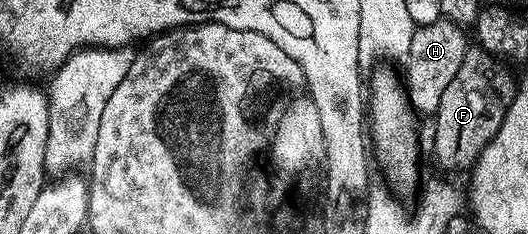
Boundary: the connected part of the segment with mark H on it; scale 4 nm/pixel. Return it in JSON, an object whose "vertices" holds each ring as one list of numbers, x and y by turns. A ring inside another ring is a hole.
{"vertices":[[440,18,432,24,416,27,413,42,409,42,409,54,402,61,402,79,405,81,405,100,416,113,434,114,439,109,441,94,445,94,449,82,461,70,461,62,469,47,464,29,451,20],[407,79,407,80,406,80],[415,108,416,109,415,109]]}

